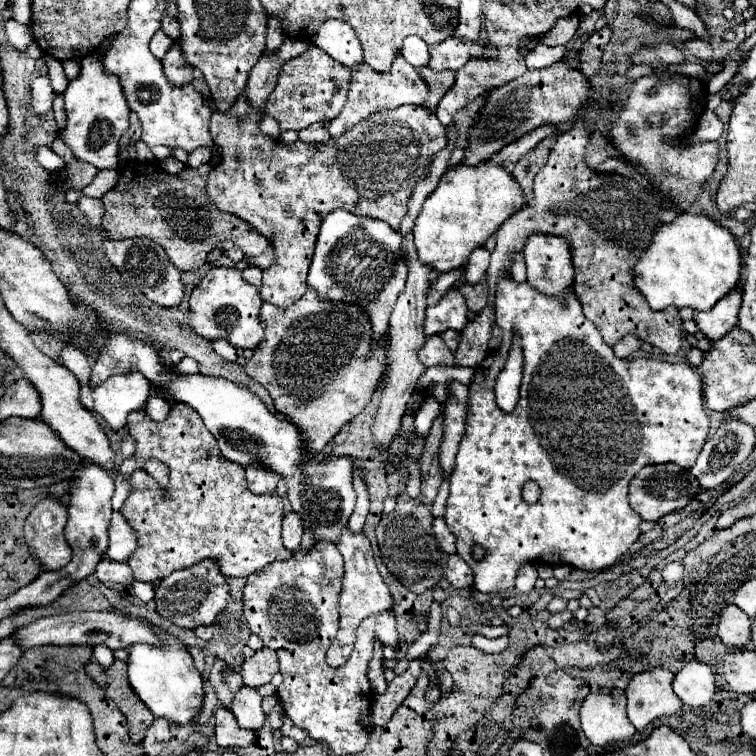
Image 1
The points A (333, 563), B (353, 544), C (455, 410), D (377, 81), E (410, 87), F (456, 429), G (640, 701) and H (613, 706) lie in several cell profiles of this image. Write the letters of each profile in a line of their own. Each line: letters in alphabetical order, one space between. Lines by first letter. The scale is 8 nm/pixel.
A
B
C F
D E
G
H

